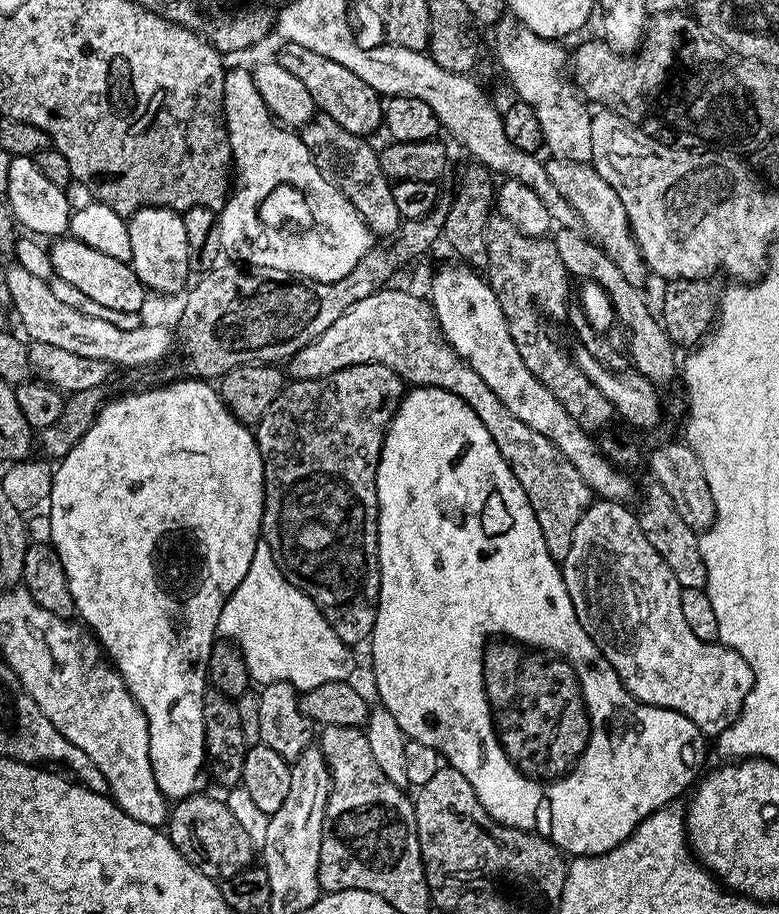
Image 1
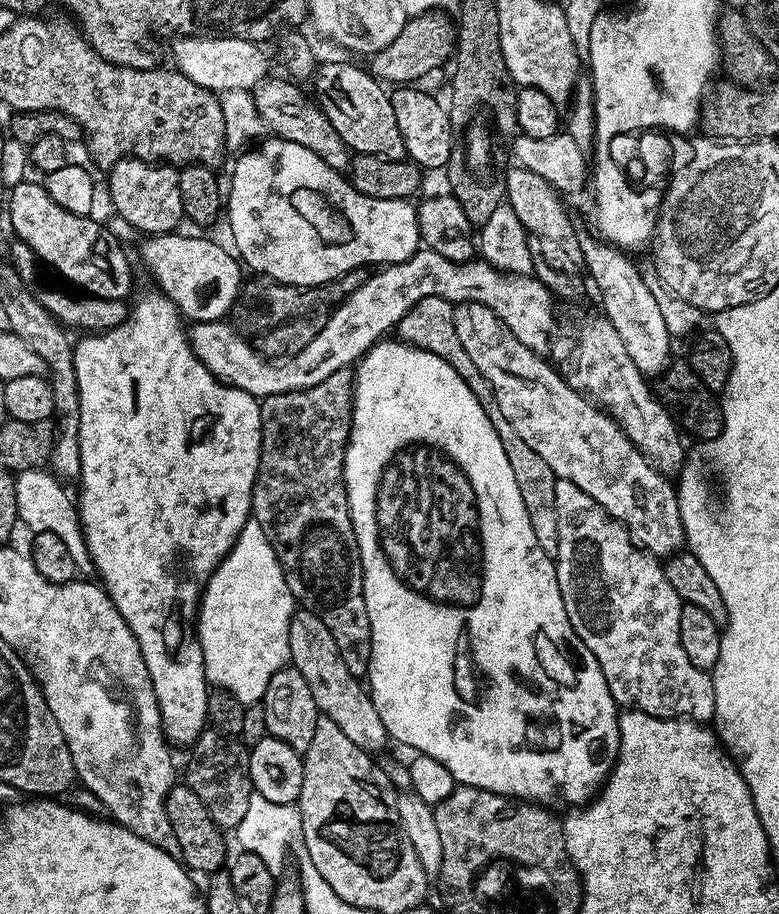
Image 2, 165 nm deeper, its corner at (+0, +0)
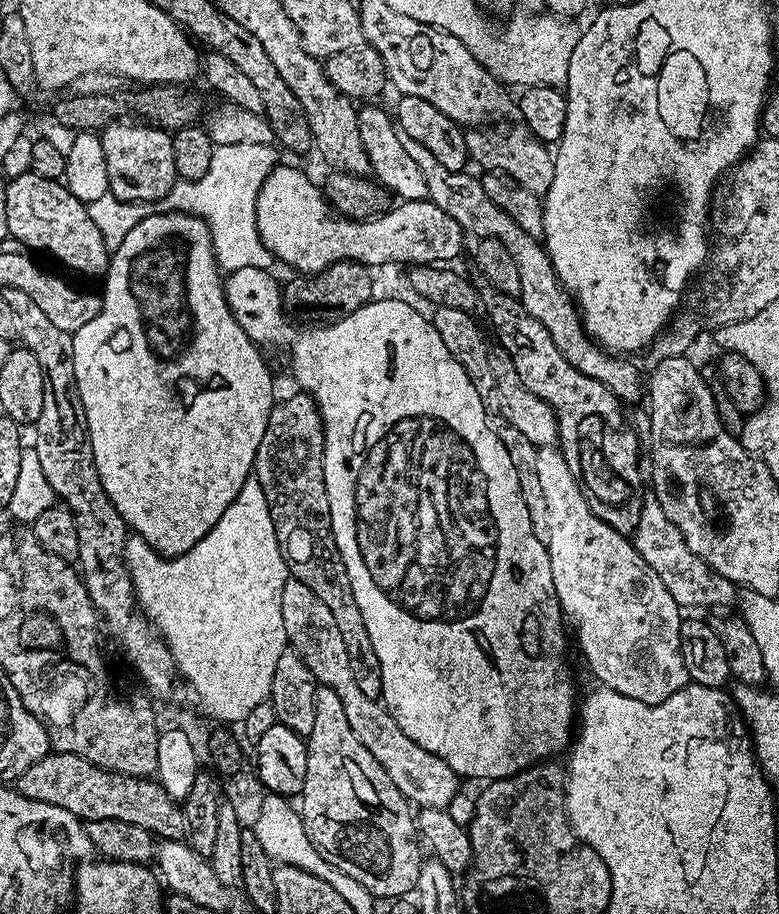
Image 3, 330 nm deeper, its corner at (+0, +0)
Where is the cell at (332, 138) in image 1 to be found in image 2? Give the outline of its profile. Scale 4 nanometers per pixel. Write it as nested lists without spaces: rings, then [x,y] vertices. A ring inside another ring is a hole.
[[[265,78],[257,84],[252,92],[253,100],[257,104],[258,114],[265,123],[267,131],[273,137],[298,142],[298,146],[306,146],[326,162],[326,166],[337,170],[347,169],[350,163],[350,150],[342,142],[338,130],[330,126],[330,118],[321,110],[311,95],[306,96],[299,83],[291,79],[272,80]]]

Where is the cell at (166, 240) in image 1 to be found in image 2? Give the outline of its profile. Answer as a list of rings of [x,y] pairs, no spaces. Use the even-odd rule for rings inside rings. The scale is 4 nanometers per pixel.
[[[120,160],[107,173],[108,196],[112,199],[115,215],[120,216],[137,233],[172,234],[180,220],[185,219],[180,193],[180,174],[173,165],[151,160]]]

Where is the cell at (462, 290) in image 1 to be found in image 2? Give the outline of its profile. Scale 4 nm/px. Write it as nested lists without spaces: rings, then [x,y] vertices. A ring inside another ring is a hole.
[[[473,300],[455,305],[454,330],[458,330],[458,342],[462,342],[466,354],[470,354],[474,366],[478,366],[478,370],[486,378],[491,399],[495,400],[498,410],[502,410],[506,422],[510,422],[510,426],[518,430],[518,438],[522,438],[522,442],[526,442],[526,446],[530,446],[530,450],[534,450],[534,454],[539,454],[542,462],[550,466],[556,480],[574,482],[578,490],[590,494],[590,498],[603,506],[608,515],[628,529],[632,543],[651,556],[667,558],[685,547],[684,527],[673,481],[652,467],[638,446],[620,429],[615,418],[587,396],[572,389],[567,379],[561,374],[559,376],[544,361],[545,357],[541,353],[531,352],[529,348],[522,346],[522,342],[518,342],[514,334],[510,334],[510,330],[498,318],[498,314],[494,314],[494,310]]]

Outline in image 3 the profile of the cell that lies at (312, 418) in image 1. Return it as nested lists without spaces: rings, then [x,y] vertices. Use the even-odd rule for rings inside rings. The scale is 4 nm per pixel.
[[[296,390],[293,393],[293,396],[286,397],[281,404],[279,401],[272,405],[270,418],[266,422],[266,434],[262,434],[262,442],[258,442],[254,478],[262,486],[262,494],[266,494],[270,518],[274,522],[280,548],[284,551],[284,560],[288,563],[291,579],[302,582],[302,586],[310,586],[310,590],[314,590],[319,600],[330,609],[330,614],[334,614],[334,623],[342,634],[346,654],[350,654],[350,670],[354,670],[354,682],[358,682],[366,698],[380,700],[382,666],[378,662],[378,654],[374,654],[366,622],[362,622],[362,610],[358,610],[358,602],[354,602],[350,578],[346,574],[346,566],[342,562],[332,533],[330,498],[326,498],[324,481],[324,423],[320,417],[320,407],[317,406],[316,399],[307,392]]]

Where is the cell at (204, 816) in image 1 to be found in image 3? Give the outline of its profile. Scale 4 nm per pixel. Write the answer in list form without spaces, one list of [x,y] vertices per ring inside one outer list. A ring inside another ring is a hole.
[[[49,751],[34,766],[26,766],[23,774],[16,777],[14,787],[26,798],[34,798],[34,802],[50,802],[50,806],[70,810],[82,822],[117,819],[134,823],[160,840],[184,840],[188,834],[183,807],[171,800],[155,779],[111,772],[78,754]]]

